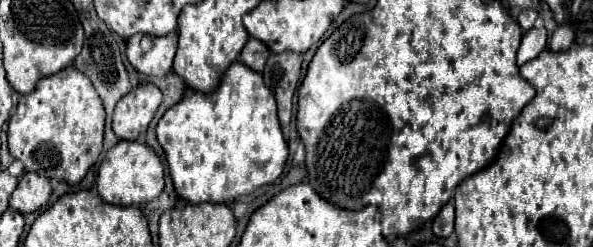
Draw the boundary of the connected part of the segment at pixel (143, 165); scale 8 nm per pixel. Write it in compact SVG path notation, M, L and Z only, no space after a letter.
M121 140L105 154L99 166L97 192L107 204L143 206L163 192L163 164L147 144Z

